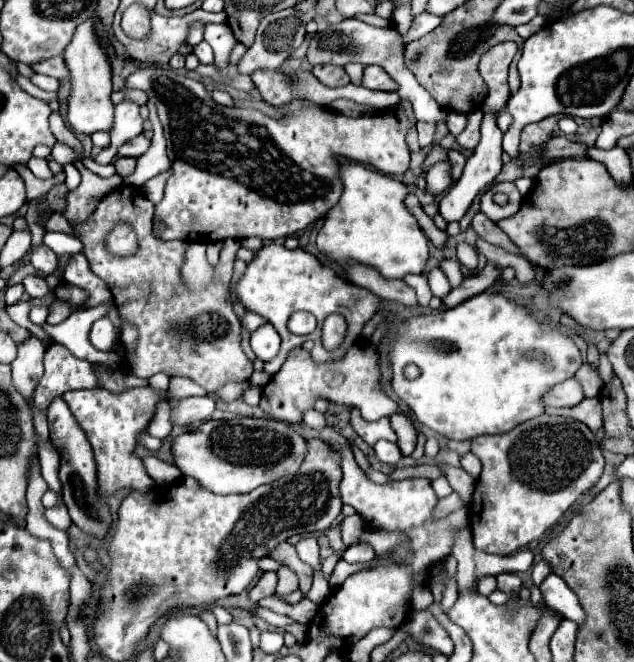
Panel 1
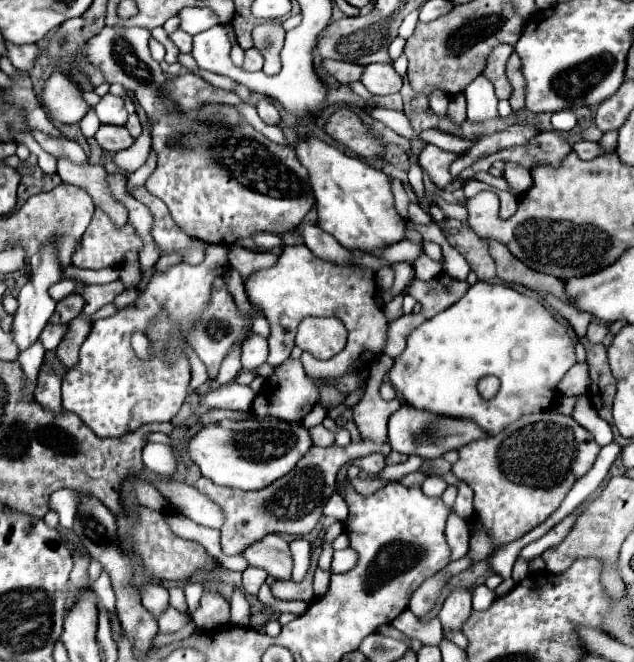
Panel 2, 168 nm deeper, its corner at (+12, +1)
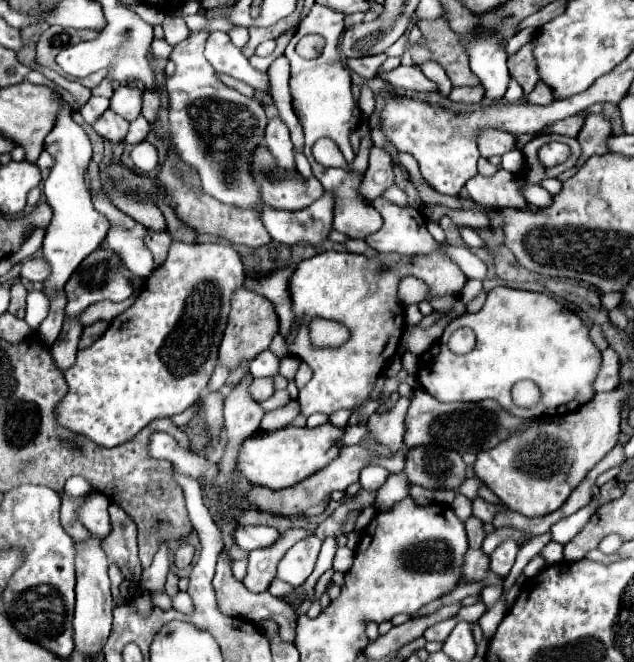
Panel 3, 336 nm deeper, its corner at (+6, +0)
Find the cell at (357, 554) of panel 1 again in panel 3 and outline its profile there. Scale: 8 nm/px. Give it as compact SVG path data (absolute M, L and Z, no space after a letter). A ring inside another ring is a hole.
M338 548L336 556L334 556L334 570L348 572L352 568L352 562L354 562L354 550L350 550L350 548Z

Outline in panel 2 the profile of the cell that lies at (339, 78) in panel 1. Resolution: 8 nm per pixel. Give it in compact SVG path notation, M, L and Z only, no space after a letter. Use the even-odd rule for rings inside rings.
M326 59L324 61L324 67L326 71L336 77L340 83L352 83L352 81L358 81L364 67L362 65L354 65L354 63L346 63L346 61L332 61L332 59Z

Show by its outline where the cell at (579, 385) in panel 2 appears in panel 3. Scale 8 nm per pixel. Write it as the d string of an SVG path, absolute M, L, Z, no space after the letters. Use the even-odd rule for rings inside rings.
M608 348L602 352L600 370L596 380L592 382L594 392L610 392L618 386L618 356L614 356L614 350Z

